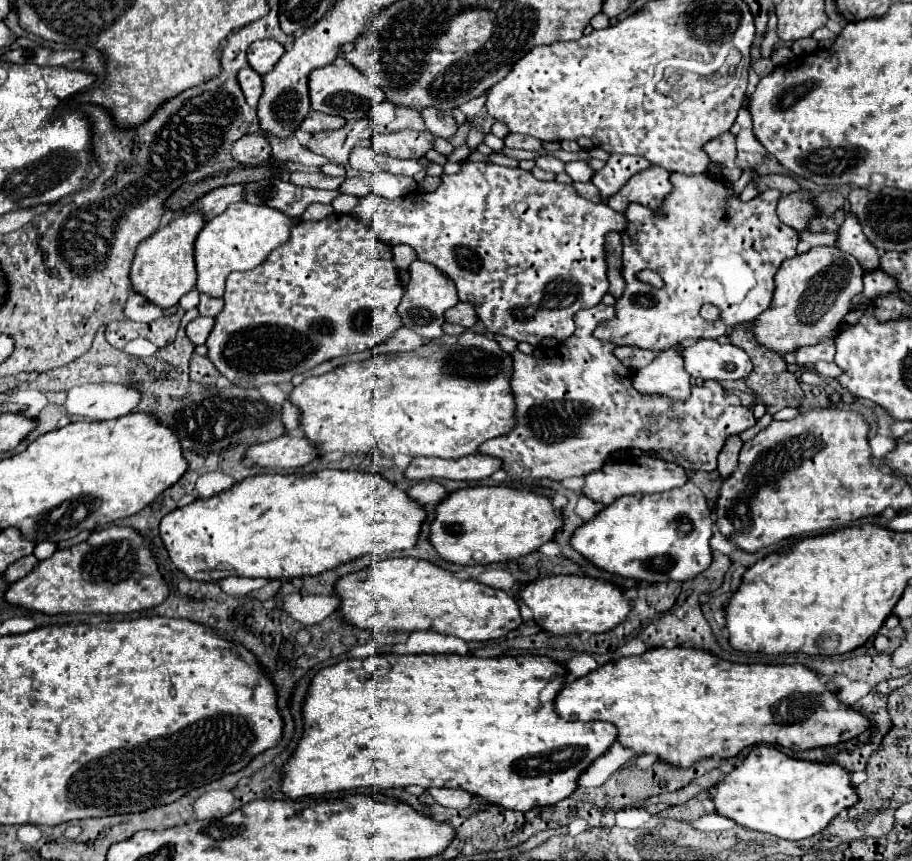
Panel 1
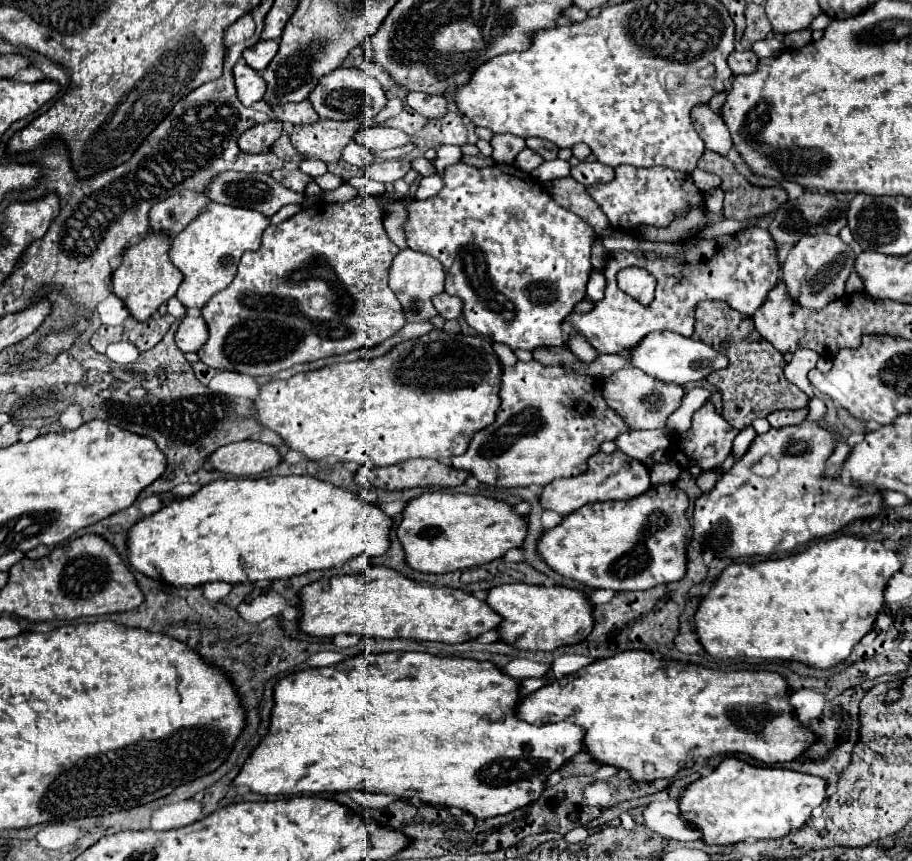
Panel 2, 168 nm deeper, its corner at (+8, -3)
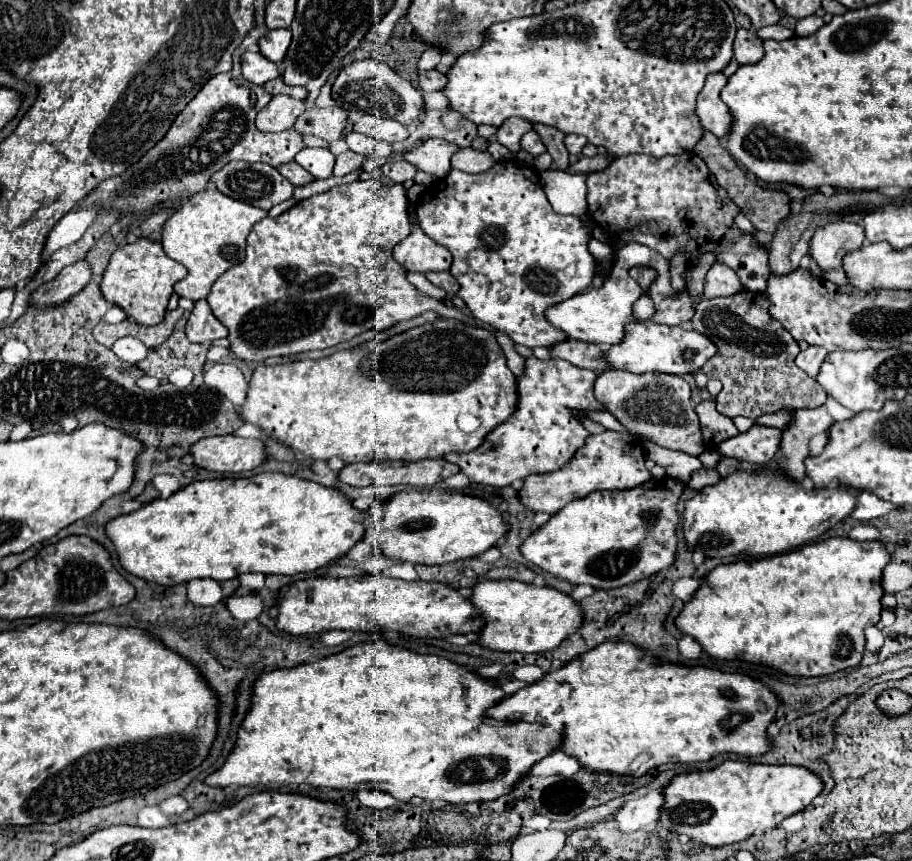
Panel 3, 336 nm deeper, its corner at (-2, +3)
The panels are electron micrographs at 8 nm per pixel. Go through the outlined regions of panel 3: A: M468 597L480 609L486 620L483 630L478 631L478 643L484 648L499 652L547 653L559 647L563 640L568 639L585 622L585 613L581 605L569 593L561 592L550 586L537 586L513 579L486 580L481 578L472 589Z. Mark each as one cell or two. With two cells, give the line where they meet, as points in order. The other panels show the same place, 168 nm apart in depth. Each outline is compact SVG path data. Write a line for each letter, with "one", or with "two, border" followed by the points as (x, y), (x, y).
A: one

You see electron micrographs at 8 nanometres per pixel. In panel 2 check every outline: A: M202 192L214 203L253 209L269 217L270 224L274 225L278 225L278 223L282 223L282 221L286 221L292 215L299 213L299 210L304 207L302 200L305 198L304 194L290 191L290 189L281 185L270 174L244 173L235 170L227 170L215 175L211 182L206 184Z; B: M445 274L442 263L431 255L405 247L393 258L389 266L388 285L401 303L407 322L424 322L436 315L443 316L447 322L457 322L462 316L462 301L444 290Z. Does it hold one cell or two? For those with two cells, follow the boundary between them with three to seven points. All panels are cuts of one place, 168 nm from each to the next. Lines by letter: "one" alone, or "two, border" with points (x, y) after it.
A: two, border (301, 204), (285, 204), (270, 218)
B: two, border (443, 291), (431, 298), (434, 308), (439, 313)

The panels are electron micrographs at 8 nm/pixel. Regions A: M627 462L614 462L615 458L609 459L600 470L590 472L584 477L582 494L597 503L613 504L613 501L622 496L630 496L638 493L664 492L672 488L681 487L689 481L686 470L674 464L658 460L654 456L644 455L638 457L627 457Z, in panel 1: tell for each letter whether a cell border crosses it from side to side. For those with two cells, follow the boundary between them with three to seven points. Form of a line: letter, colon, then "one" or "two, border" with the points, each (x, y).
A: one

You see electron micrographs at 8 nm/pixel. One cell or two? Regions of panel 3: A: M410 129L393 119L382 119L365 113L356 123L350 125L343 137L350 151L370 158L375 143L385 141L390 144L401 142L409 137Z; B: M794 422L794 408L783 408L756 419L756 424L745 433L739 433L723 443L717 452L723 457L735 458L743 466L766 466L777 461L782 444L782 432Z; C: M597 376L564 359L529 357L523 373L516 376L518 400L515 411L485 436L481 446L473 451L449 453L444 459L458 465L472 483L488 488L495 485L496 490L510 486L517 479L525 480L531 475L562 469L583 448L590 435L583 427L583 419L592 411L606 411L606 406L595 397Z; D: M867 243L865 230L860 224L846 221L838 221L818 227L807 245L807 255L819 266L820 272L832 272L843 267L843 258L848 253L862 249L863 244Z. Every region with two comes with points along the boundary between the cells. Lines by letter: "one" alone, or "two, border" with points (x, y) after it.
A: two, border (350, 129), (366, 134), (376, 141)
B: two, border (756, 424), (774, 426), (782, 431)
C: one
D: one

